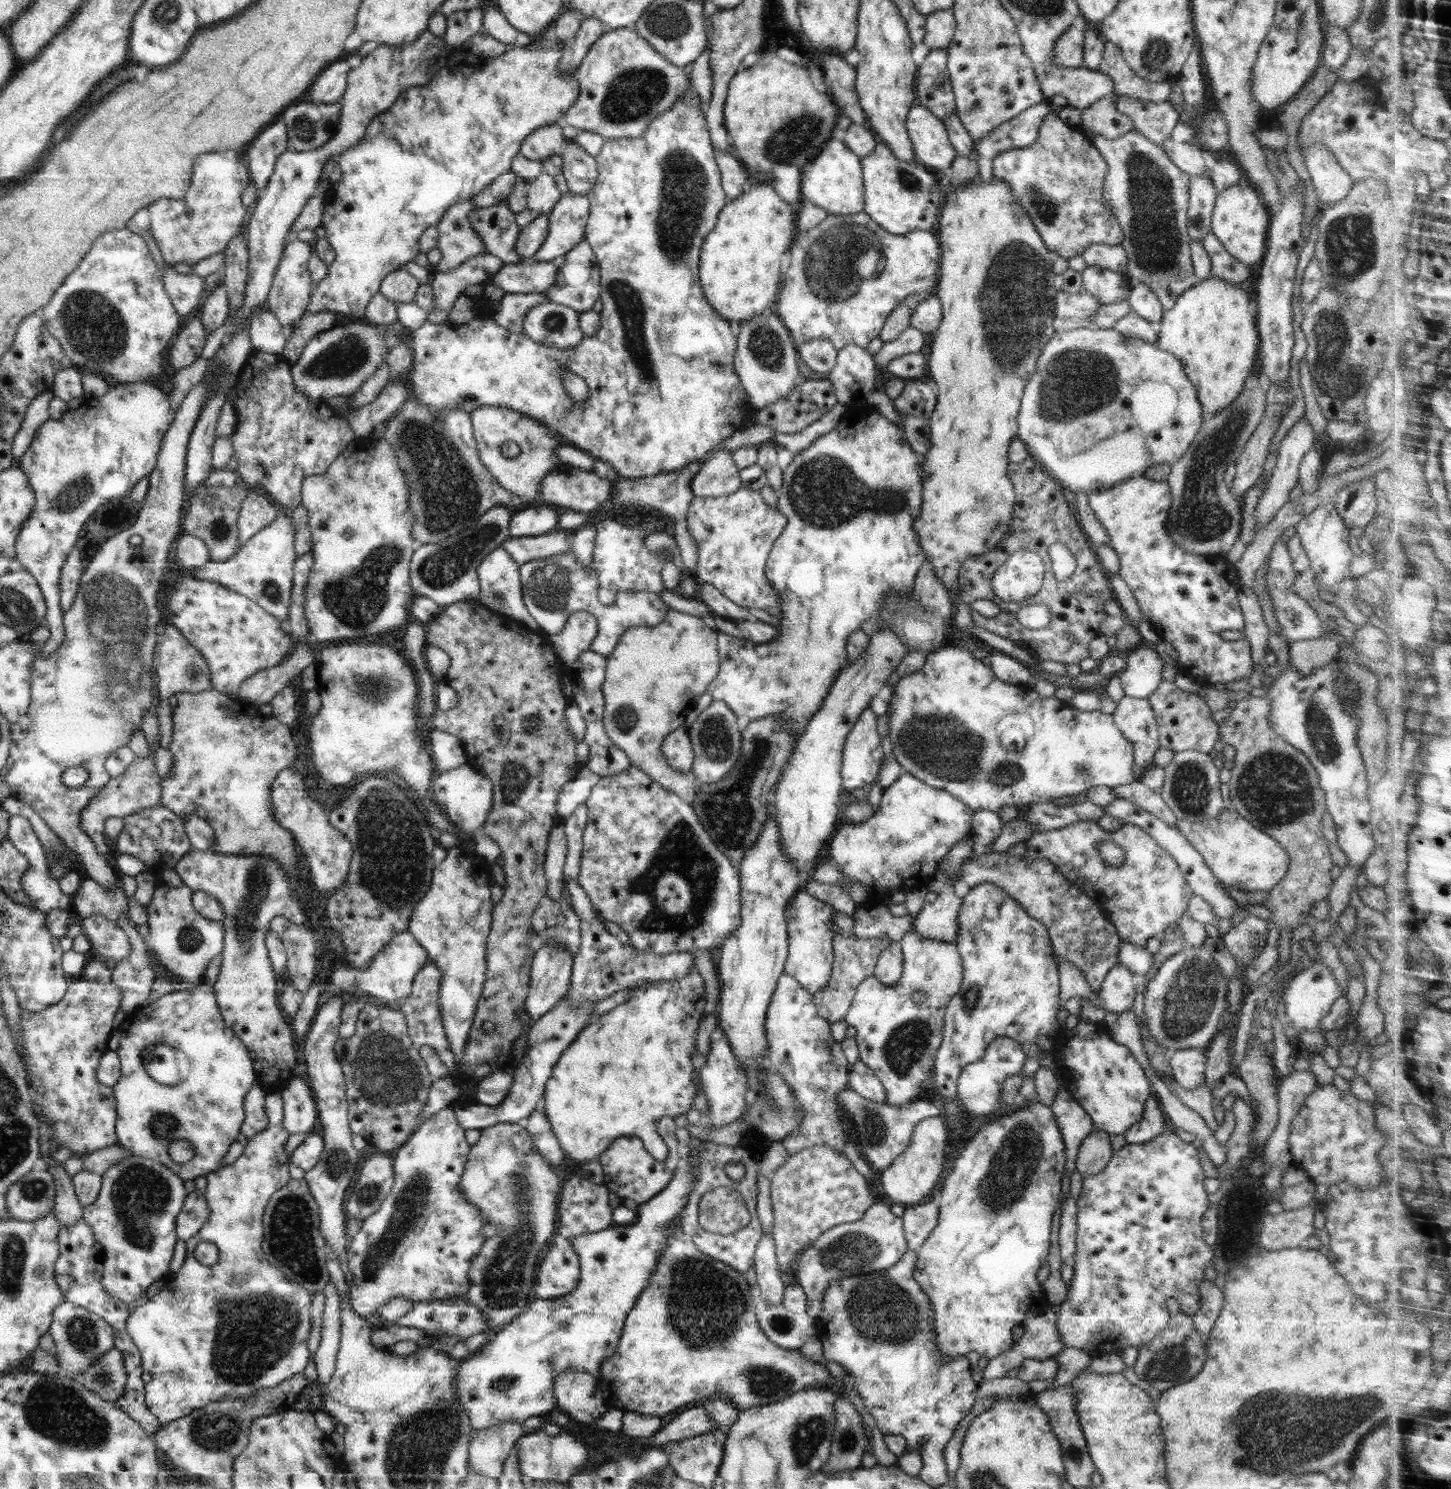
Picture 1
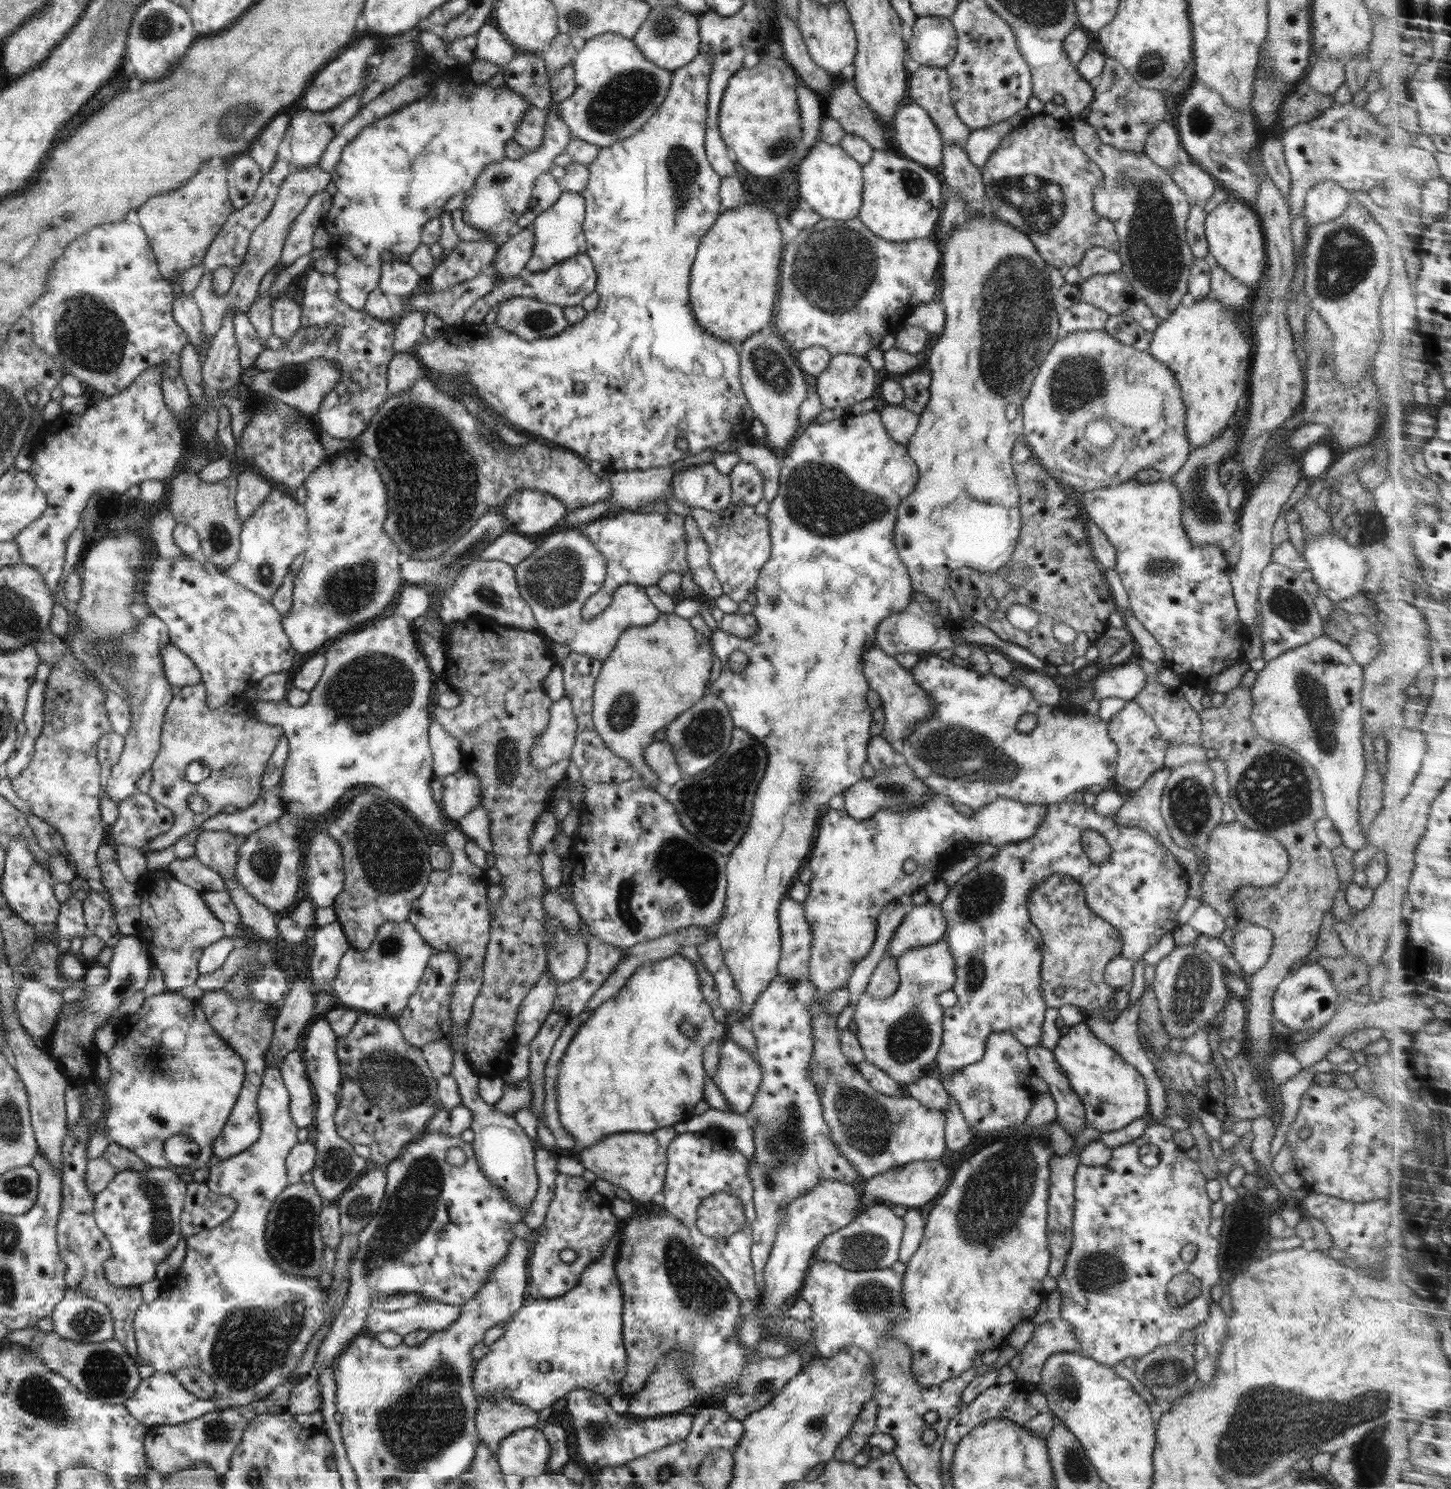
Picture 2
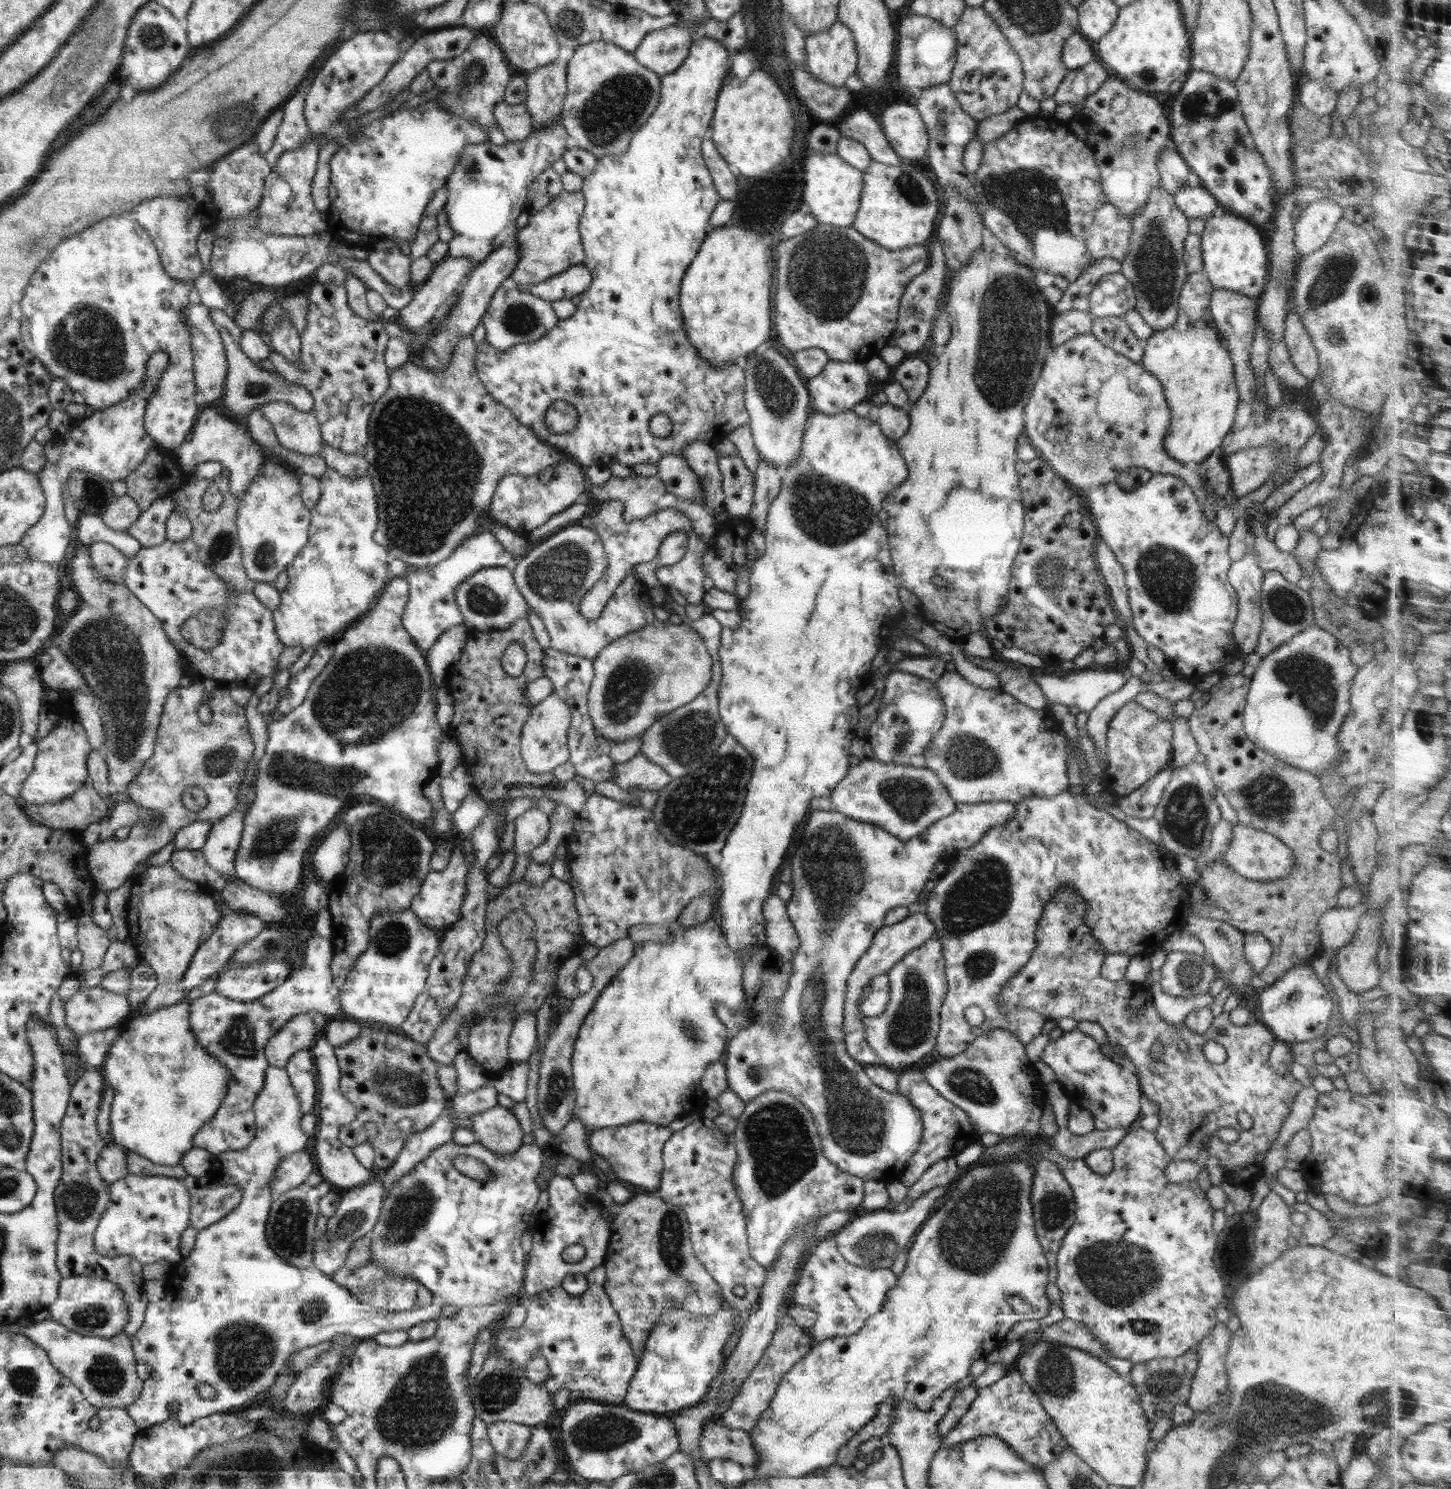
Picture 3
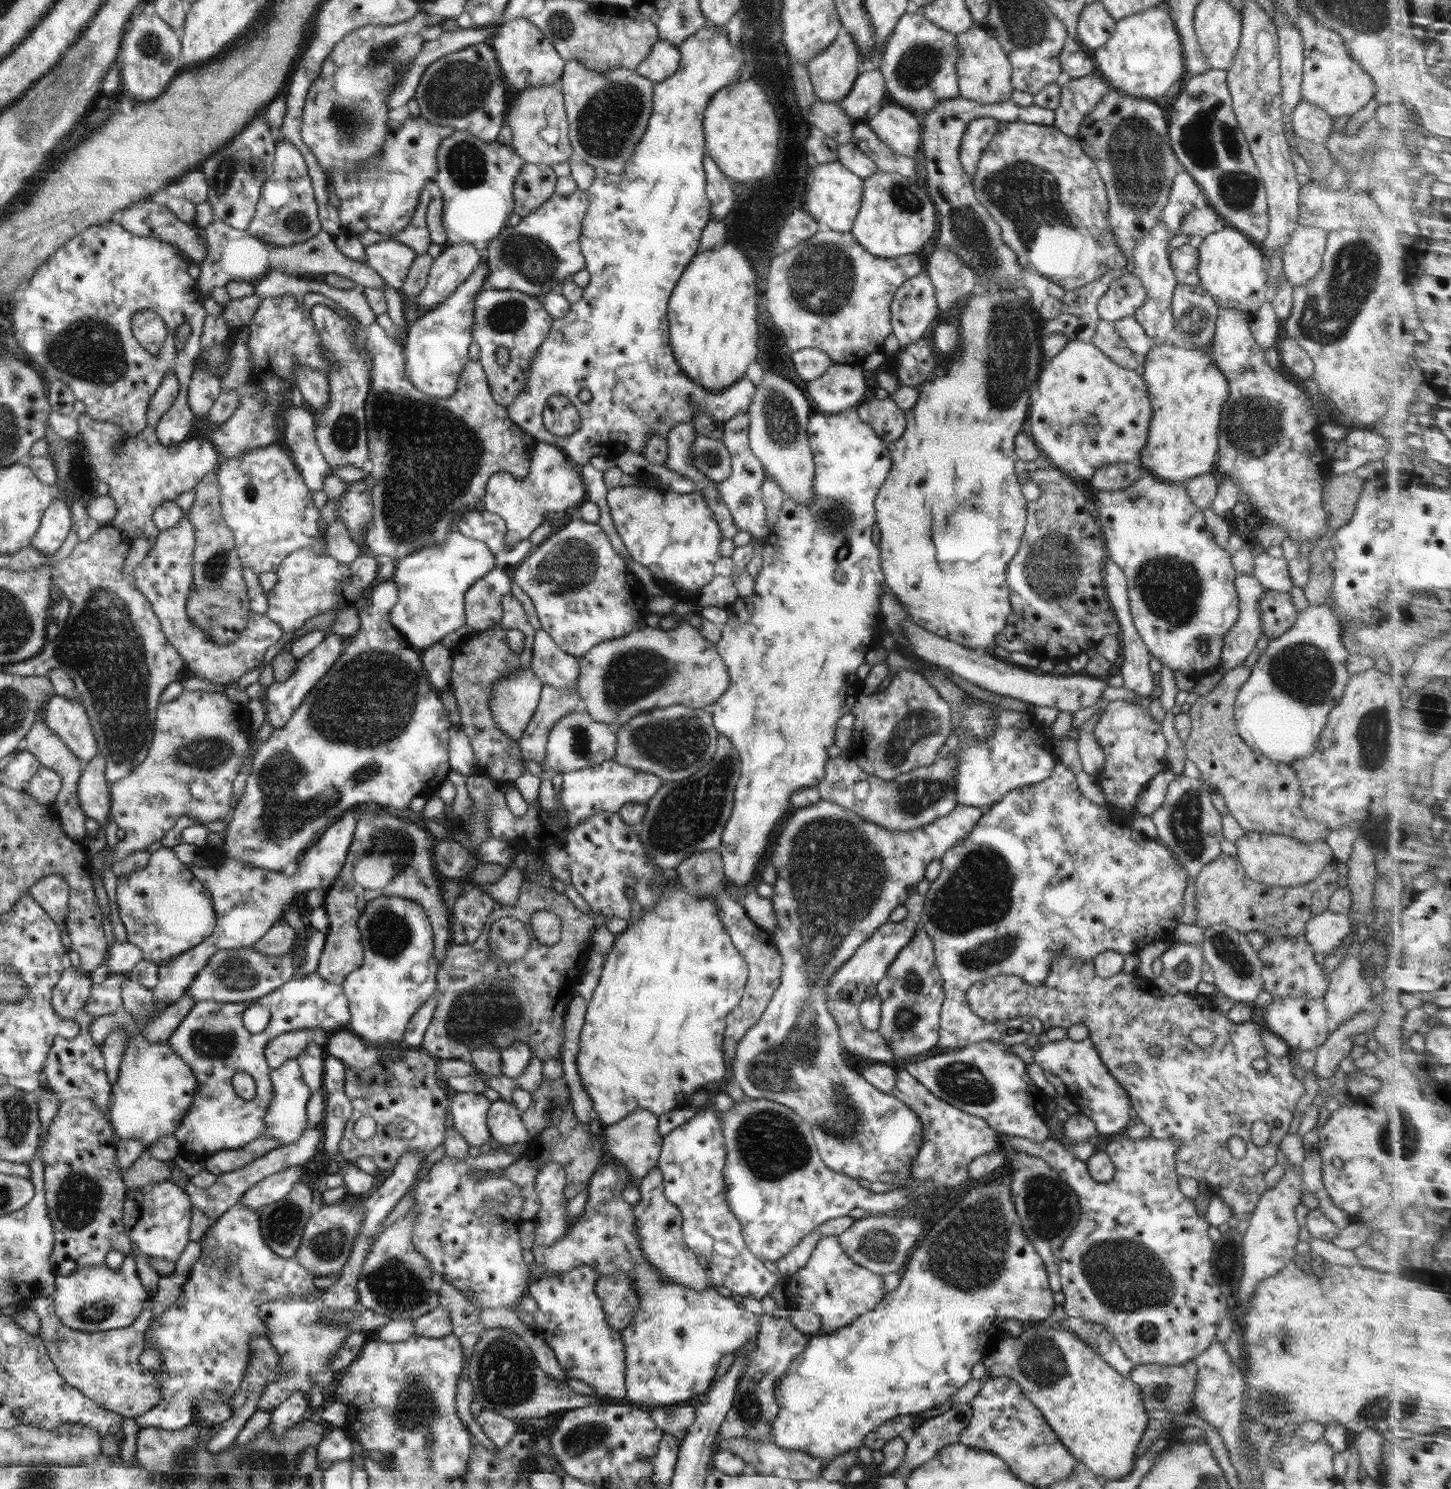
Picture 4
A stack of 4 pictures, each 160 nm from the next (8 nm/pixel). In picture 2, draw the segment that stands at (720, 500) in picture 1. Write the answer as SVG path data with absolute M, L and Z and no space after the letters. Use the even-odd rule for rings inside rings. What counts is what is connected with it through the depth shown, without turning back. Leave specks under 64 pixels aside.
M733 500L726 508L712 512L705 508L692 508L702 538L706 540L710 551L710 566L721 582L723 594L737 603L746 600L748 594L755 592L755 584L762 565L771 553L771 538L768 519L754 510L755 506L736 504Z

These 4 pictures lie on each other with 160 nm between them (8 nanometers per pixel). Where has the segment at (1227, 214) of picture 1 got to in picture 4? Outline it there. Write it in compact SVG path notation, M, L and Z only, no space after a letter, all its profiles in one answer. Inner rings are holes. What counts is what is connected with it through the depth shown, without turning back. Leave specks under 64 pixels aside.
M1224 223L1220 231L1202 240L1199 249L1199 286L1214 299L1217 306L1235 308L1246 316L1253 317L1269 300L1269 291L1266 287L1267 262L1261 251L1261 248L1256 247L1246 235Z

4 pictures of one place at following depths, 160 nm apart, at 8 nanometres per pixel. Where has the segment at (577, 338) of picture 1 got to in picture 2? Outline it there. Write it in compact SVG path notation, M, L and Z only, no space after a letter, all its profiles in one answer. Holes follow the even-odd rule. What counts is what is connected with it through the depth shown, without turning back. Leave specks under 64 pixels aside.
M512 297L497 304L495 323L523 340L552 338L570 325L563 307L528 297Z

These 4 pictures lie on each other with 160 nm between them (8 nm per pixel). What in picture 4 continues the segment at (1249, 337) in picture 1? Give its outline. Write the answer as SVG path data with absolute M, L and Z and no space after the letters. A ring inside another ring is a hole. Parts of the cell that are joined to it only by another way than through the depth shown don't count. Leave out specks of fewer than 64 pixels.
M1166 343L1145 356L1143 379L1147 383L1152 418L1147 444L1138 463L1166 483L1185 484L1214 470L1218 450L1220 415L1229 384L1213 362L1210 348L1178 349Z

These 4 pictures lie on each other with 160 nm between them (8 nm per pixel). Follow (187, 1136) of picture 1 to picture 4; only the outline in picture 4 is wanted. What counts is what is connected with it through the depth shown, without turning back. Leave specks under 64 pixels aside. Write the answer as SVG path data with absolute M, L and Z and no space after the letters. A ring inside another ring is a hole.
M140 1030L133 1031L122 1057L116 1082L112 1085L111 1106L108 1114L111 1127L118 1138L138 1139L145 1144L147 1150L158 1138L166 1134L175 1135L181 1118L191 1107L197 1089L197 1080L192 1069L172 1050L167 1040L168 1038L164 1042L150 1042L145 1039Z

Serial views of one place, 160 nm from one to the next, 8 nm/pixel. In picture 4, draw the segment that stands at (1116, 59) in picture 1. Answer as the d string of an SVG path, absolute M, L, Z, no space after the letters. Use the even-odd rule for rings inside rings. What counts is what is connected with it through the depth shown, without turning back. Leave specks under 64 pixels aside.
M1110 88L1083 120L1076 134L1081 150L1097 166L1104 181L1108 195L1108 225L1116 245L1128 261L1123 273L1132 273L1136 241L1156 227L1174 179L1184 169L1169 143L1168 131L1166 115L1153 100L1139 99Z

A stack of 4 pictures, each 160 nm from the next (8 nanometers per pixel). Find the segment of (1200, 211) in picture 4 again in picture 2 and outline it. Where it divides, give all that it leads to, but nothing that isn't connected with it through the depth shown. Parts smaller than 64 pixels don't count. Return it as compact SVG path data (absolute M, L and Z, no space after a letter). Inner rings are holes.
M1195 161L1189 164L1178 163L1171 172L1171 177L1177 182L1189 204L1204 206L1208 198L1214 195L1217 182Z

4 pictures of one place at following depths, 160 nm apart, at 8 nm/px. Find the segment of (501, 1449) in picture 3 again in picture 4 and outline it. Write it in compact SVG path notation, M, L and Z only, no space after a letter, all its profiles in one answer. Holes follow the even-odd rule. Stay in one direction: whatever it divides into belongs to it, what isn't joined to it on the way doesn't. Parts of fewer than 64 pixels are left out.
M482 1409L475 1421L481 1426L484 1435L495 1444L498 1449L504 1448L512 1442L512 1438L520 1432L518 1425L497 1412Z

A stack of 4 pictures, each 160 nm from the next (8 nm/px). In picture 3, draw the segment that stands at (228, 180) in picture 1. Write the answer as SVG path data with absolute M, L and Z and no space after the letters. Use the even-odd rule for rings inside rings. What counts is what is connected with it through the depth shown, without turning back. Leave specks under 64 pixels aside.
M202 175L193 177L190 187L186 195L180 197L157 197L144 200L134 208L133 219L148 232L157 249L164 272L174 282L192 284L194 287L198 276L204 272L197 251L198 237L203 231L211 231L219 220L218 209L214 207L214 199L207 186L207 179Z

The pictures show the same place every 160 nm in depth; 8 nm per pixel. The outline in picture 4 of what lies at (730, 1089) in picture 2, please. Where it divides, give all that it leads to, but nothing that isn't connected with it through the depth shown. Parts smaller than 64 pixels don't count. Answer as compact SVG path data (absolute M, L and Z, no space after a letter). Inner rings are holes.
M821 799L815 804L793 808L790 816L786 818L784 828L778 834L778 842L776 842L772 854L772 864L776 868L778 878L773 884L774 895L769 899L772 901L778 926L770 936L773 937L773 942L777 946L782 958L781 981L778 988L774 991L768 1006L764 1009L762 1016L739 1040L736 1047L736 1054L732 1061L732 1068L734 1079L739 1082L741 1089L748 1098L764 1098L766 1100L773 1100L778 1104L783 1104L796 1111L796 1114L800 1115L804 1122L810 1124L811 1133L820 1159L827 1168L834 1170L834 1172L850 1176L852 1179L868 1180L870 1183L882 1182L893 1186L894 1189L914 1189L916 1184L919 1184L912 1182L910 1167L912 1167L912 1161L916 1159L916 1155L918 1155L920 1146L923 1143L923 1126L920 1124L920 1119L907 1104L904 1104L891 1094L880 1092L875 1086L864 1080L860 1069L848 1061L848 1054L841 1045L836 1021L827 1007L827 988L829 987L829 980L832 975L835 975L837 968L840 968L840 965L843 965L846 960L850 960L856 954L856 949L865 940L868 940L879 926L889 921L890 913L897 906L904 904L905 900L910 896L908 888L916 886L925 878L926 867L933 860L941 860L943 854L949 848L955 847L962 839L965 839L970 830L976 826L976 822L984 816L984 813L984 808L957 803L954 811L950 812L950 815L938 818L932 824L923 826L922 829L918 828L918 830L910 830L910 832L890 832L890 830L886 830L882 826L876 826L876 824L872 824L872 822L868 822L868 820L852 814L852 812L839 804Z

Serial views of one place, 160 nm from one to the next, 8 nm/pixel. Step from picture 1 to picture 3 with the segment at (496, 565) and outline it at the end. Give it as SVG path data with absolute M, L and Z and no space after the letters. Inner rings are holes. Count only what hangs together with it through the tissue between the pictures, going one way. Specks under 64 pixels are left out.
M488 567L475 572L456 589L455 599L464 617L463 624L477 631L503 630L513 620L528 619L527 602L516 586L512 570L508 568Z

